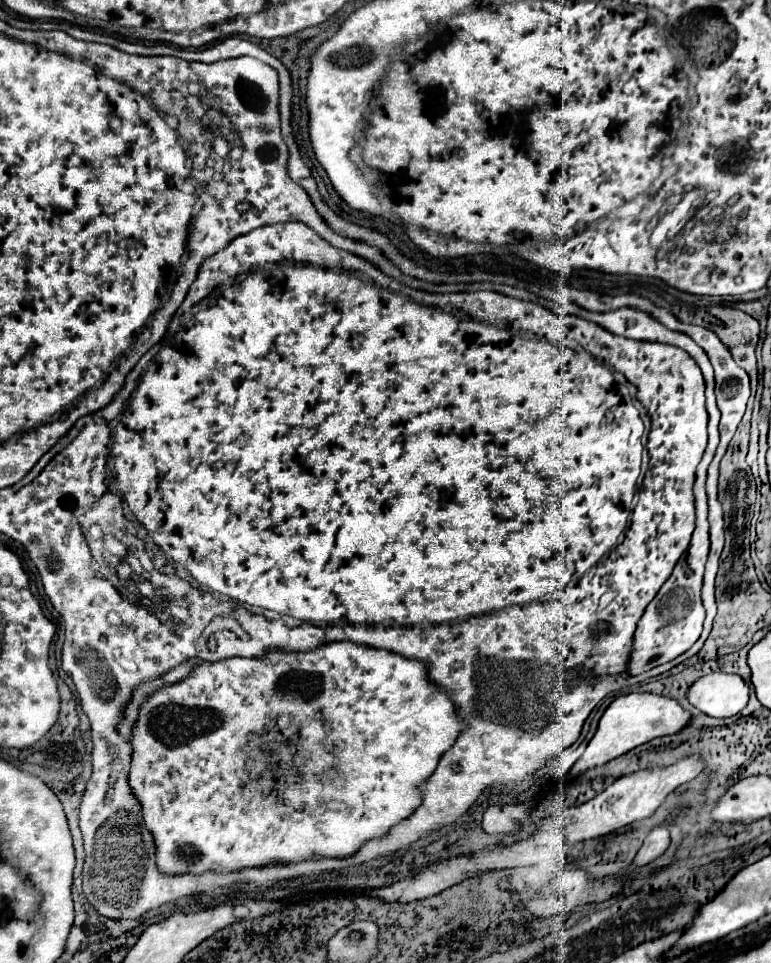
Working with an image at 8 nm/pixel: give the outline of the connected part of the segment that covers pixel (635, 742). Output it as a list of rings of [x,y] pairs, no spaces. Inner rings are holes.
[[[638,692],[620,696],[608,706],[604,716],[600,718],[598,730],[596,730],[594,738],[590,740],[584,756],[570,770],[570,780],[576,780],[590,768],[604,766],[606,762],[616,760],[616,758],[628,754],[630,750],[634,750],[642,744],[648,744],[654,738],[676,734],[676,732],[680,732],[680,728],[688,728],[688,724],[692,724],[692,714],[688,710],[684,710],[672,698],[664,698],[664,696],[656,696],[656,694],[638,694]]]

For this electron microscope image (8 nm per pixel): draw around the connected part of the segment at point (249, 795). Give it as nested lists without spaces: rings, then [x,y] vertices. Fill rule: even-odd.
[[[342,640],[320,644],[316,652],[268,652],[264,660],[226,658],[204,662],[196,666],[188,678],[176,684],[168,684],[148,696],[148,700],[138,710],[138,720],[128,740],[132,746],[128,786],[132,796],[136,796],[136,800],[140,802],[144,826],[152,832],[156,844],[156,864],[160,872],[168,872],[168,876],[200,876],[204,872],[228,874],[244,868],[264,868],[270,864],[298,864],[322,858],[352,858],[356,856],[356,852],[362,850],[366,842],[386,836],[398,822],[412,816],[412,812],[416,812],[416,808],[422,804],[420,786],[428,776],[432,776],[440,756],[448,752],[448,748],[452,748],[456,736],[460,736],[460,730],[464,730],[464,720],[460,720],[448,690],[434,686],[430,680],[418,678],[414,680],[414,684],[410,684],[412,674],[422,674],[426,668],[426,664],[418,666],[418,660],[408,660],[388,650]],[[319,712],[322,712],[322,718],[314,722],[312,716],[319,715]]]

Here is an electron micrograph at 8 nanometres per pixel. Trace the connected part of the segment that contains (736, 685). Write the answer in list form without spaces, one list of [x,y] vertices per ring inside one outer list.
[[[714,672],[702,676],[690,688],[688,700],[694,708],[712,718],[732,718],[748,706],[750,694],[746,682],[740,676]]]

